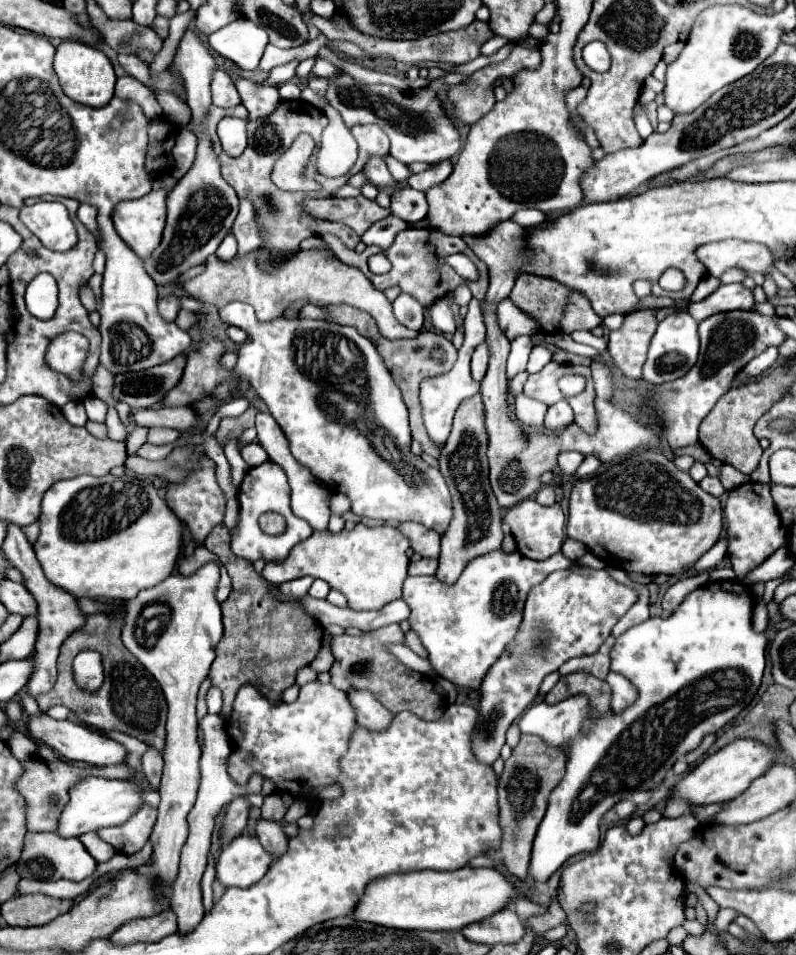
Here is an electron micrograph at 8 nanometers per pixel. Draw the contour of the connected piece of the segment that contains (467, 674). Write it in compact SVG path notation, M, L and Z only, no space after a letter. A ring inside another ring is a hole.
M498 549L472 559L462 571L460 579L452 585L431 576L408 576L402 593L402 599L412 611L408 621L428 651L428 661L436 673L458 687L480 687L488 669L498 661L518 633L528 591L536 583L544 581L550 573L568 569L574 563L590 565L594 569L606 567L604 561L590 551L578 561L566 559L564 553L556 553L544 561L534 561L524 555L506 555ZM500 585L502 591L498 591Z

